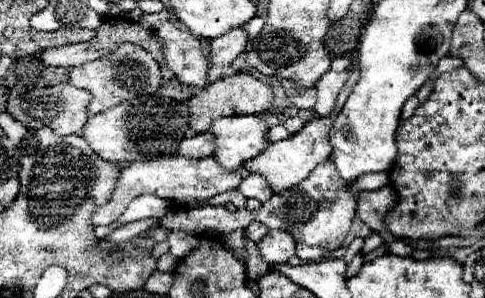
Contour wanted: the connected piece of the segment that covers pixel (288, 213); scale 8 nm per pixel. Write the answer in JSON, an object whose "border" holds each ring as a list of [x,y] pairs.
{"border":[[[325,161],[317,165],[307,179],[303,179],[295,189],[287,193],[273,195],[269,201],[261,205],[259,211],[227,211],[225,207],[201,207],[193,211],[171,211],[173,219],[207,219],[207,223],[217,223],[217,233],[227,235],[239,227],[247,227],[253,221],[263,221],[269,229],[287,229],[297,241],[297,257],[303,261],[319,261],[333,255],[339,249],[349,233],[351,221],[357,209],[357,195],[351,193],[351,183],[339,177],[335,165]]]}

